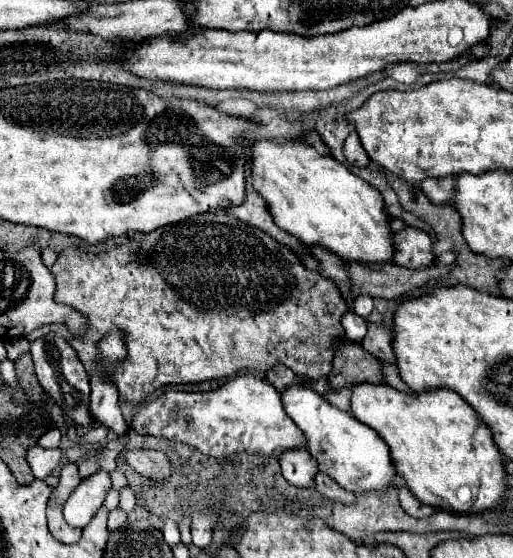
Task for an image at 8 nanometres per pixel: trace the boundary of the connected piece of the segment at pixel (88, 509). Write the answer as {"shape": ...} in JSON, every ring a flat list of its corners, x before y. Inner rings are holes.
{"shape":[[98,471,82,479,80,487,70,495,70,499,64,505,64,519,72,527,84,529,94,517,96,509,104,503,104,497,110,487,112,487,112,481,108,471]]}

